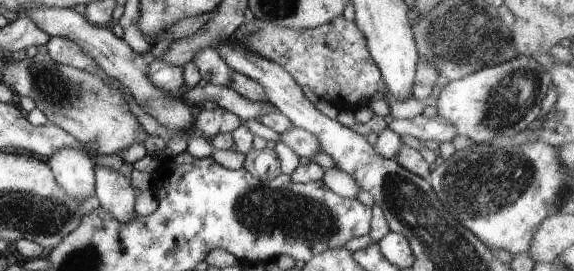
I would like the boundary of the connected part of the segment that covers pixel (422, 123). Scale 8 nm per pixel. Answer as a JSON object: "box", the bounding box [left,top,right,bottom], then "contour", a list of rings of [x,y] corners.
{"box":[388,114,458,144],"contour":[[[421,114],[413,119],[395,119],[389,123],[388,129],[399,136],[409,135],[420,142],[435,141],[439,144],[451,142],[458,135],[455,127],[439,115],[427,118]]]}

